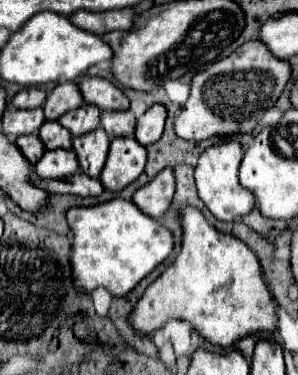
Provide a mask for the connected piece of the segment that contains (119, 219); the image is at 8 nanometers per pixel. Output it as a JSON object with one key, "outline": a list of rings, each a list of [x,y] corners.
{"outline":[[[113,198],[89,208],[71,208],[67,210],[67,222],[75,236],[71,250],[75,284],[85,292],[105,286],[113,296],[125,296],[175,248],[173,232],[167,230],[167,226],[123,198]]]}

